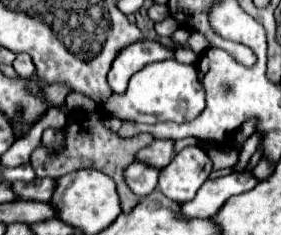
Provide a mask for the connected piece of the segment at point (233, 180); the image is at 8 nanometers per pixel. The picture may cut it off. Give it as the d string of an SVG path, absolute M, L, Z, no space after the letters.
M247 169L239 173L233 171L227 175L207 179L205 185L201 185L201 189L197 191L195 199L181 205L181 211L185 217L191 217L191 219L193 217L201 217L201 219L215 217L215 213L219 213L221 205L225 205L229 197L253 189L257 183L259 179L255 179L255 175Z

